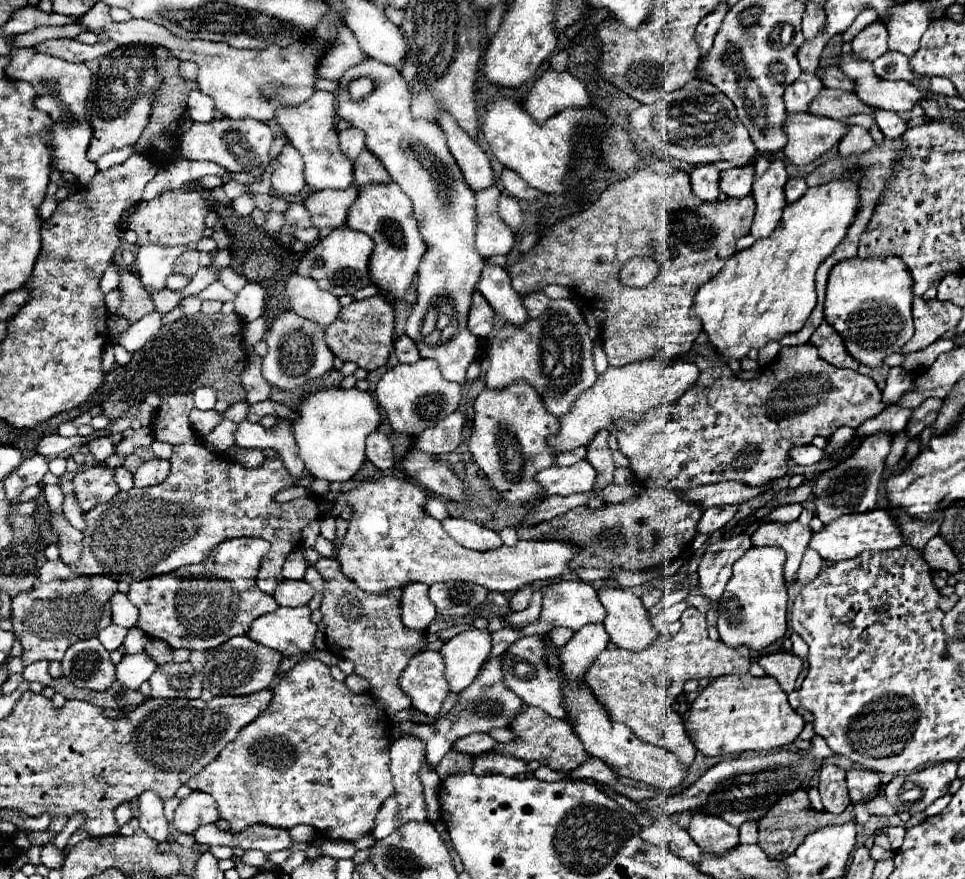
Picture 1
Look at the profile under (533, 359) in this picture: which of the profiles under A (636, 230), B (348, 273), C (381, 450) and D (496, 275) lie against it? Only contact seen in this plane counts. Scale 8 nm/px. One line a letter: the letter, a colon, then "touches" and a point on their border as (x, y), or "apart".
A: touches (578, 304)
B: apart
C: apart
D: touches (516, 327)

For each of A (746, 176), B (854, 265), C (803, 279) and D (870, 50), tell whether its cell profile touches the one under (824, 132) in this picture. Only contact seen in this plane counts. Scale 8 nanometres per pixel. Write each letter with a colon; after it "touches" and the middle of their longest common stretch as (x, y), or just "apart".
A: apart
B: apart
C: apart
D: apart

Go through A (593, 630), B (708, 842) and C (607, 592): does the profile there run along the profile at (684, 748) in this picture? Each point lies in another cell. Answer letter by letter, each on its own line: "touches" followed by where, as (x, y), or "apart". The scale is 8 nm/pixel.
A: touches (593, 661)
B: apart
C: touches (637, 650)

